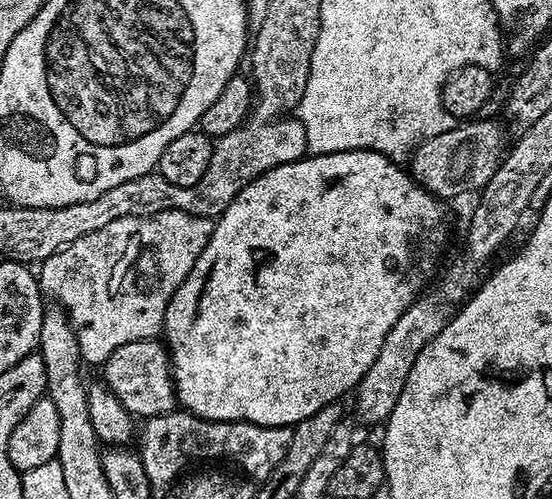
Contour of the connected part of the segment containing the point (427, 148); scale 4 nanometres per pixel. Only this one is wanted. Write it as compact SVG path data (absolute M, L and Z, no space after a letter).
M475 117L470 121L460 122L445 133L437 133L437 137L431 137L414 148L410 156L412 159L409 171L415 182L444 201L450 201L454 195L463 195L466 191L482 192L493 173L497 173L509 143L509 138L507 139L497 120L483 118Z

